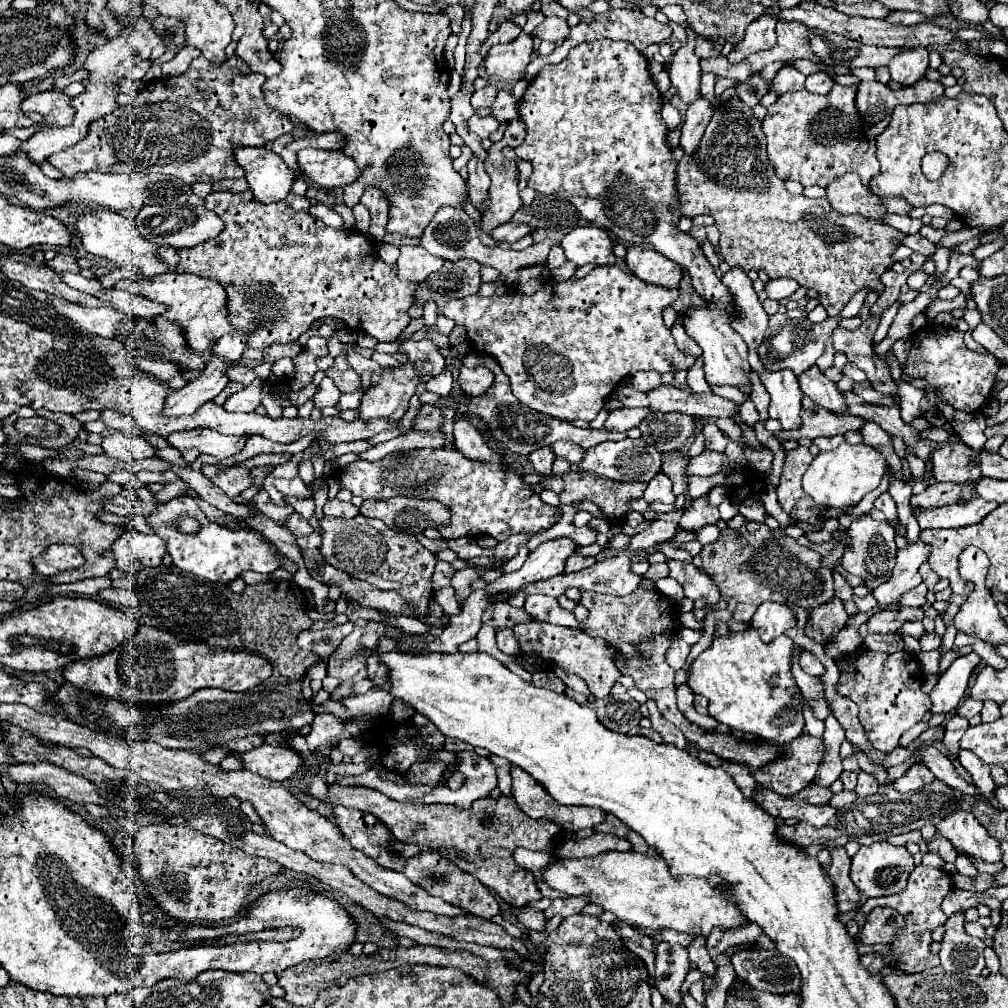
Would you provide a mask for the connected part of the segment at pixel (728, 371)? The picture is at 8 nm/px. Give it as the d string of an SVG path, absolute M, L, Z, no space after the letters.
M694 308L688 312L684 318L684 328L686 334L696 340L696 344L704 350L702 358L706 364L706 382L712 386L736 386L740 388L742 384L750 384L748 372L750 364L746 360L748 356L748 346L738 336L738 332L730 326L730 320L726 320L726 312L720 310L710 310L710 308Z

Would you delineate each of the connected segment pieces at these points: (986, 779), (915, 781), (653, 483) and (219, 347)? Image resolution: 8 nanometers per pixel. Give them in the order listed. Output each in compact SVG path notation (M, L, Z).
M960 750L958 760L972 774L972 780L974 780L974 786L978 788L978 792L982 796L994 800L994 796L992 796L992 792L994 792L994 780L990 776L990 768L986 764L982 764L982 760L978 760L978 756L974 756L974 752Z
M920 762L920 764L914 764L904 776L894 780L892 788L896 788L898 792L914 792L932 780L934 780L934 774Z
M658 472L650 482L648 482L648 488L644 490L644 500L648 504L652 502L664 502L664 504L674 504L674 494L672 494L672 482L662 474Z
M230 332L212 344L212 354L218 356L222 362L236 362L244 352L246 342L248 342L248 334Z

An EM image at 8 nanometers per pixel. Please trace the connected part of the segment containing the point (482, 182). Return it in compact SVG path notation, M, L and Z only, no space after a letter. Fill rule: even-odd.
M472 158L468 162L468 188L470 188L470 202L474 208L482 208L482 204L488 200L488 186L490 178L484 170L484 162L480 164L478 158Z

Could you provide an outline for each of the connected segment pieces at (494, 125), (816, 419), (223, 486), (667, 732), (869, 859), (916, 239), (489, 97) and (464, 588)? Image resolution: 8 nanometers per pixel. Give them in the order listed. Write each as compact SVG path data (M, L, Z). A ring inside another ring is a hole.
M474 114L470 120L468 120L468 126L474 134L478 134L480 138L490 138L492 132L498 130L500 122L494 118L494 116L478 116Z
M808 396L802 398L802 428L798 430L780 430L774 434L778 442L784 440L800 440L800 438L810 438L814 440L816 436L836 436L836 434L846 434L848 430L860 430L862 418L858 416L836 416L832 412L826 412L824 408L818 408Z
M202 466L202 472L228 496L234 498L240 492L244 492L248 486L252 486L252 476L250 476L250 468L242 468L242 466L232 466L226 470L216 470L214 466Z
M646 700L646 706L648 706L648 712L650 712L650 722L652 722L652 728L656 728L660 732L660 736L664 738L666 744L676 744L676 748L686 748L686 738L684 734L672 724L668 722L660 710L656 708L656 702L654 700Z
M874 842L870 846L862 846L856 852L856 856L852 858L850 878L854 880L854 886L858 888L860 894L868 898L878 898L878 896L890 896L890 894L902 892L902 888L906 888L906 880L912 870L914 870L914 860L906 852L904 846L892 846L888 842Z
M916 234L916 236L906 236L906 238L904 238L904 246L912 248L914 252L920 252L920 254L924 254L924 256L932 256L932 254L934 254L934 248L936 248L936 244L928 242L928 240L926 240L924 236L920 236L920 234Z
M486 86L482 90L476 90L472 94L470 102L472 102L472 108L478 110L478 108L490 108L494 98L496 98L496 86Z
M470 566L470 568L464 568L464 570L458 570L450 582L450 586L456 590L456 598L466 598L470 596L470 582L478 578L478 572L482 568L480 566Z

